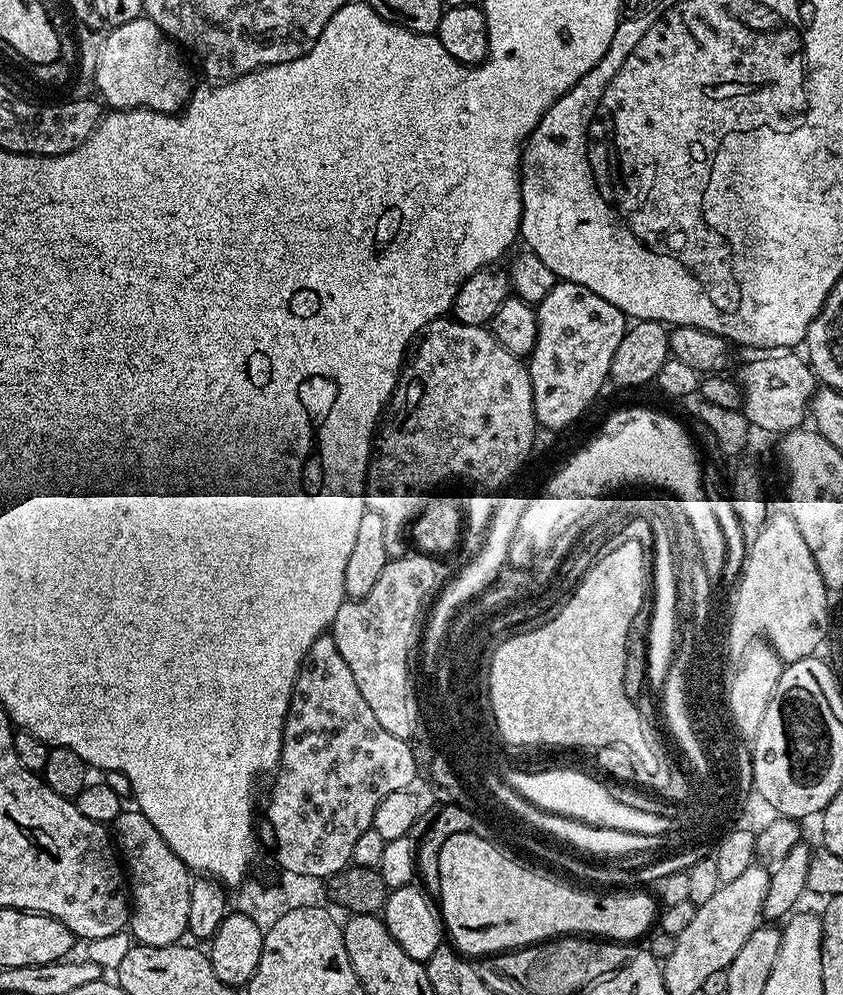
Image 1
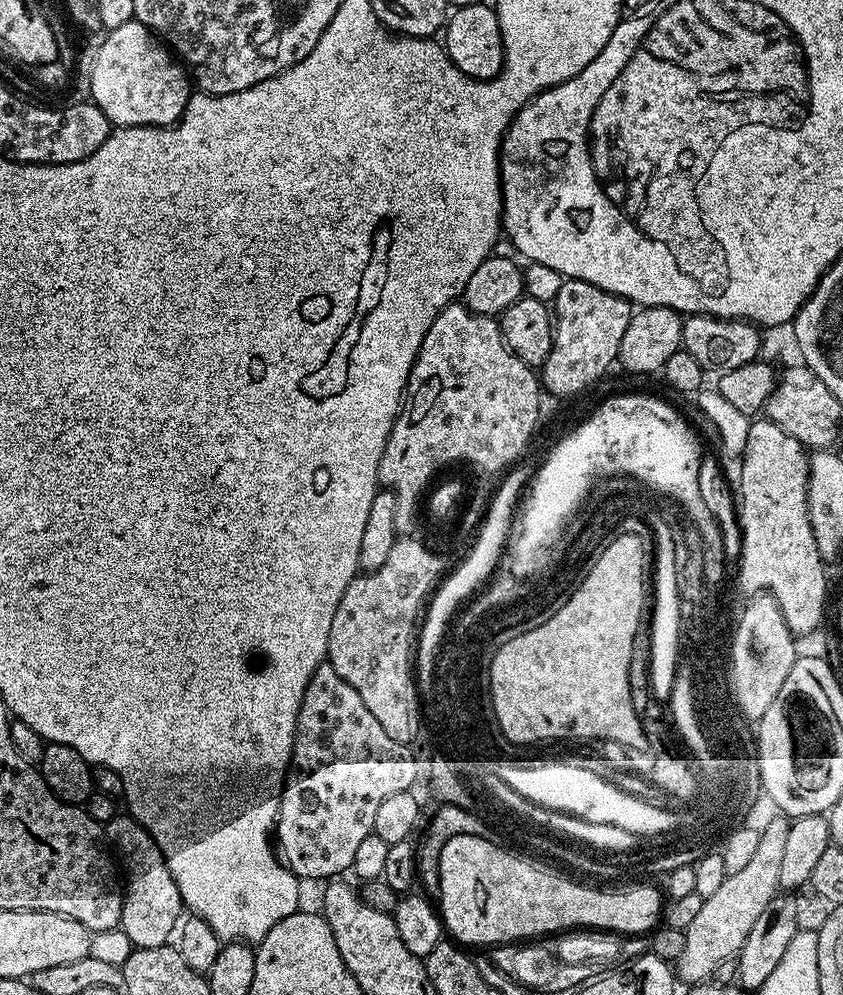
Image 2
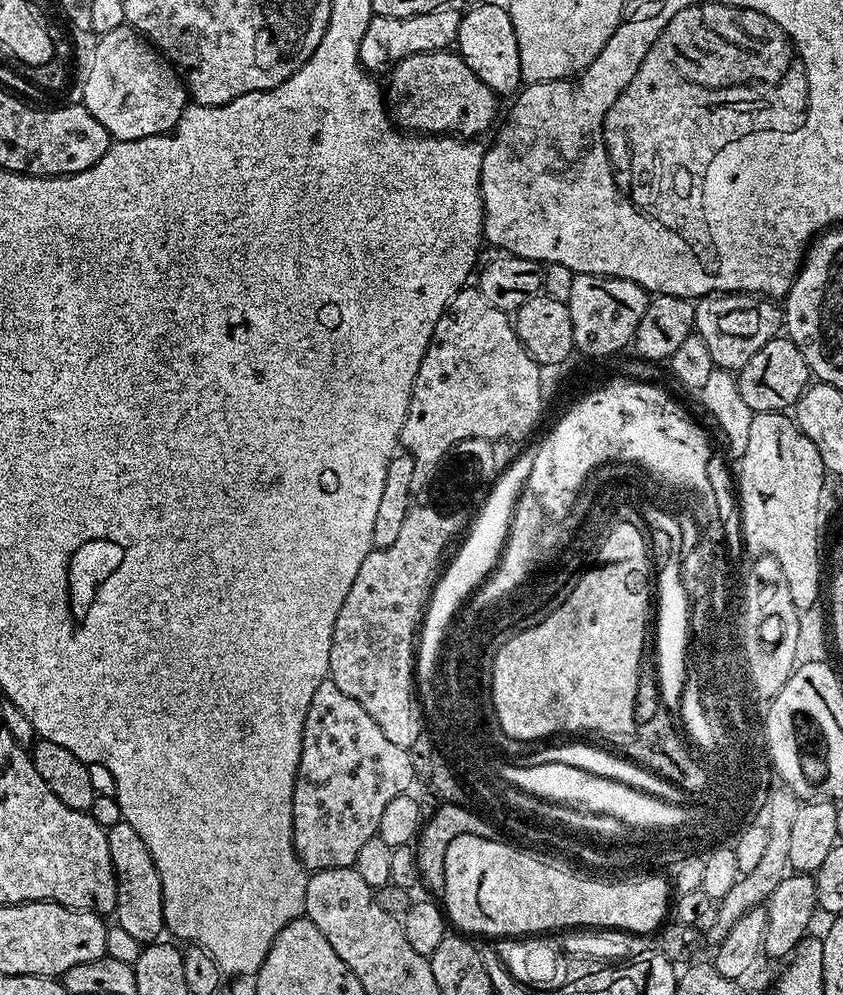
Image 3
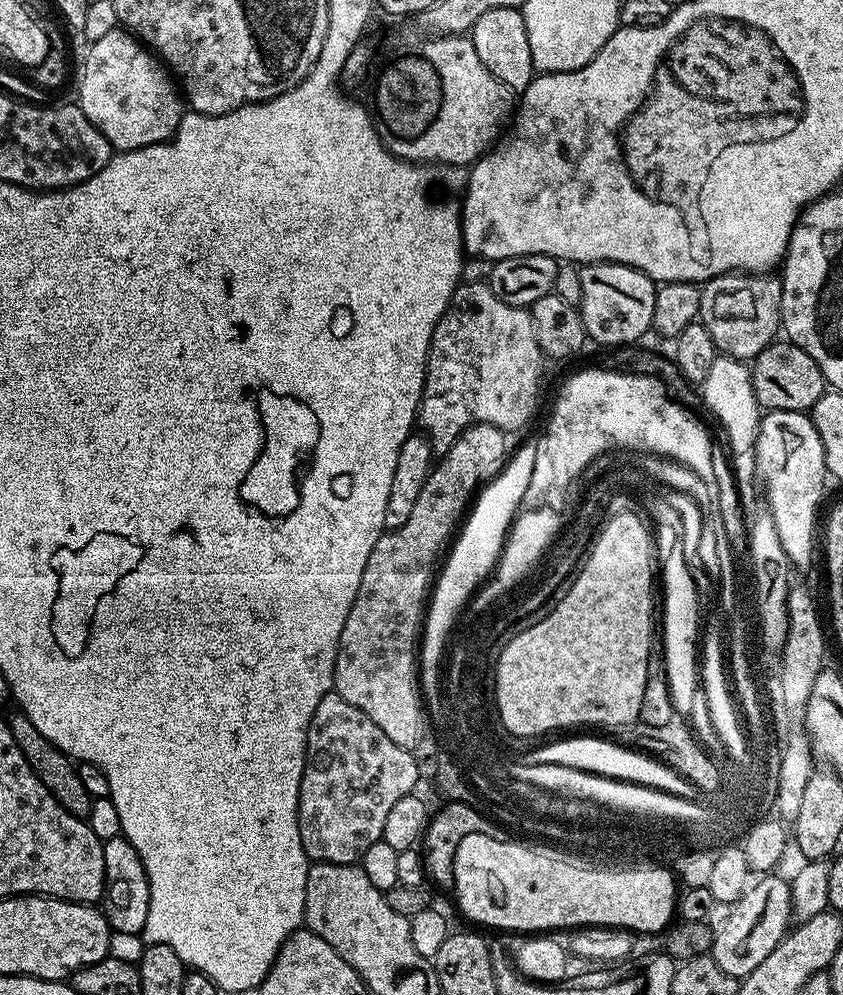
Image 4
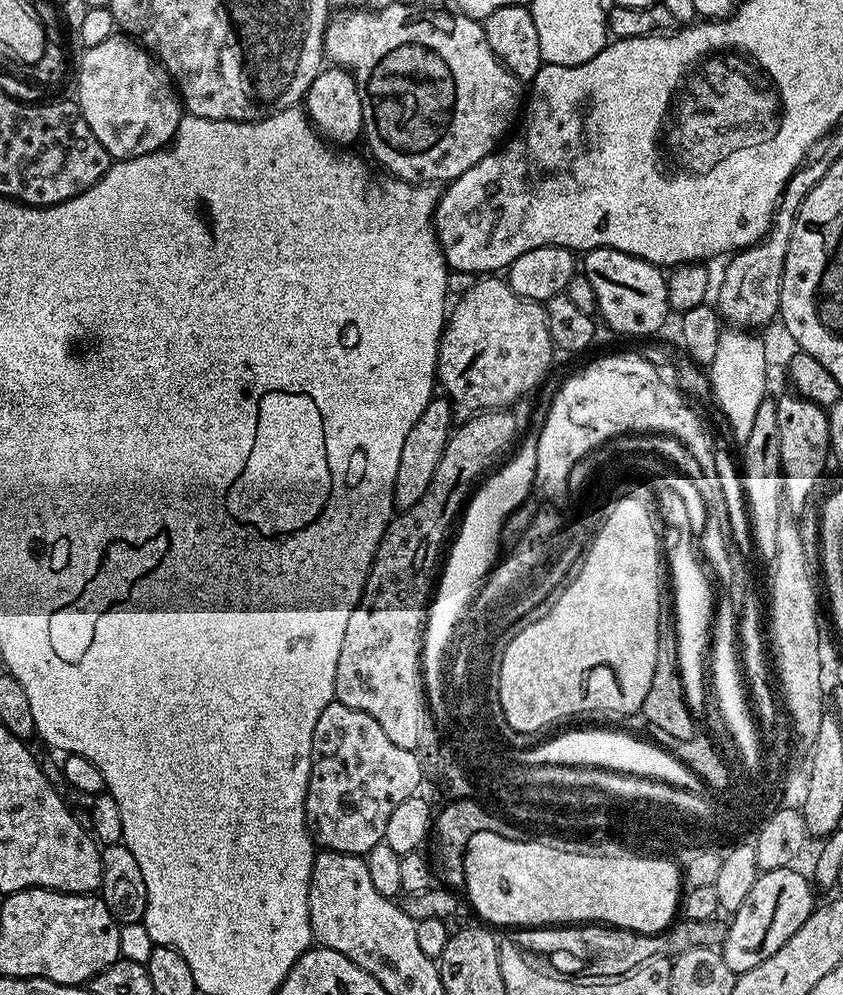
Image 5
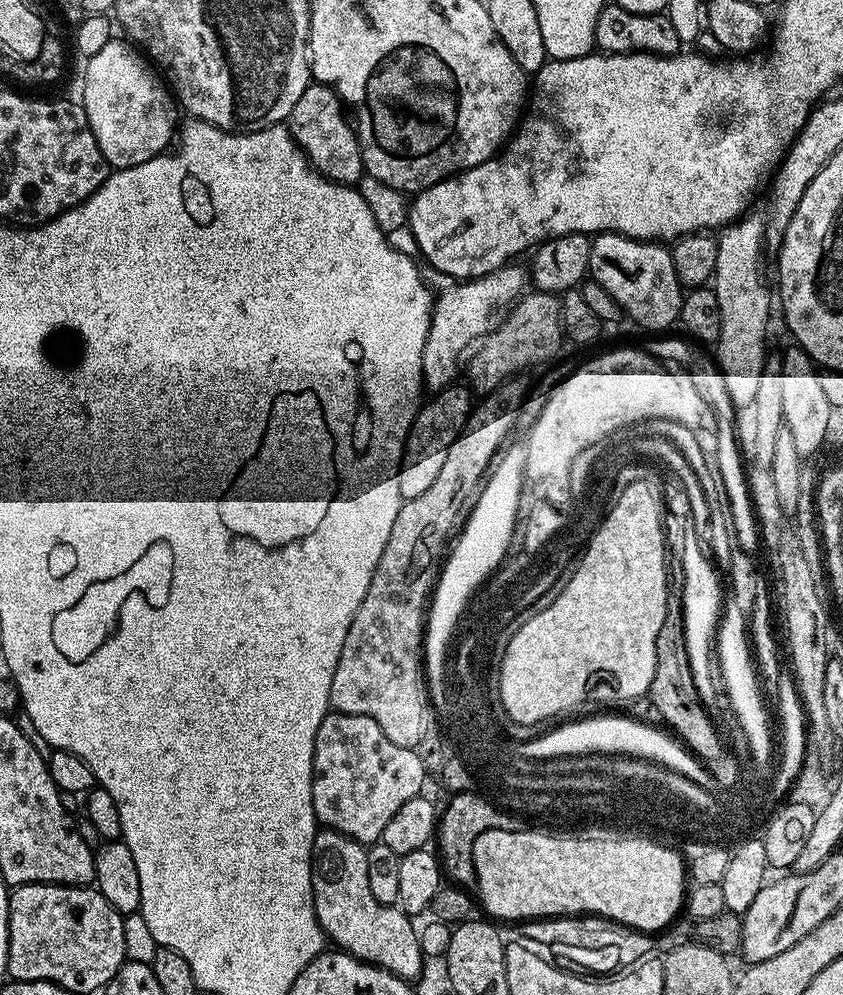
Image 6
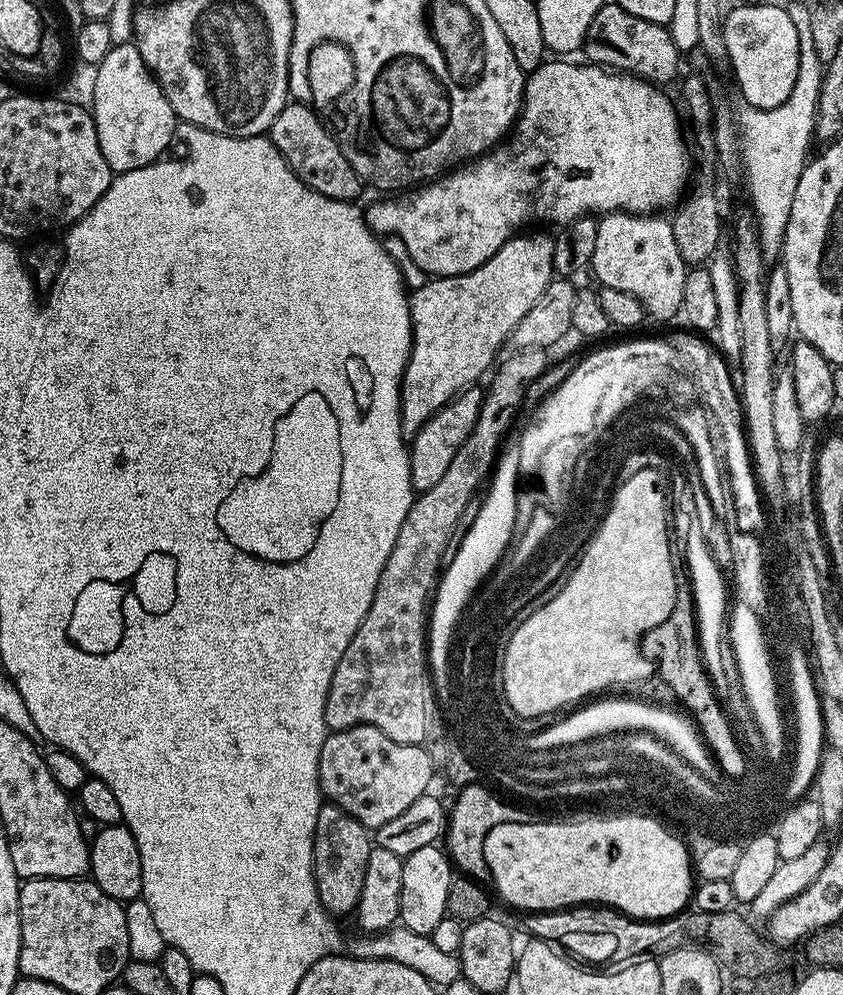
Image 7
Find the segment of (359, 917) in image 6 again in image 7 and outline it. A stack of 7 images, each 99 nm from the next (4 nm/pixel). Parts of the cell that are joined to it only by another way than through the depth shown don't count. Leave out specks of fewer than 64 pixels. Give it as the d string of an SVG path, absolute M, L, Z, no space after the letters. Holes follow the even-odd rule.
M321 803L312 847L312 877L316 883L320 904L325 912L336 918L346 915L347 912L348 915L355 913L356 904L360 901L362 894L362 882L366 878L366 862L373 847L374 840L369 829L362 827L354 818L350 818L350 814L343 812L336 804Z

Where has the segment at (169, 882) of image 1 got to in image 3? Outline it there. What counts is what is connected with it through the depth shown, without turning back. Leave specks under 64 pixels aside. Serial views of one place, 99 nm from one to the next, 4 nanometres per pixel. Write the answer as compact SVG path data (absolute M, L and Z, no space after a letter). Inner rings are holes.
M123 822L115 824L107 829L108 845L110 846L110 858L112 868L116 871L116 911L114 924L126 930L131 937L136 938L141 946L147 946L161 939L160 932L165 931L164 907L162 906L162 882L158 878L158 870L152 861L152 855L148 853L148 847L142 842L140 835L128 824Z

